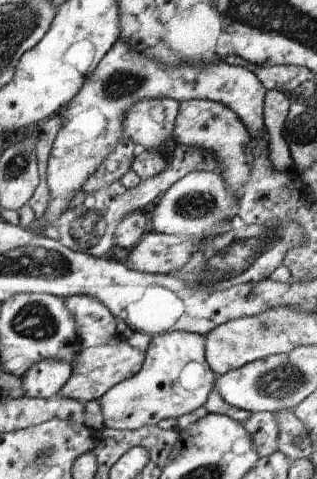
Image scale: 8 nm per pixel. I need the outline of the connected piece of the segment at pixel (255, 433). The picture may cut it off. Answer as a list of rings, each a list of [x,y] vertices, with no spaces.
[[[252,412],[241,424],[248,431],[250,439],[253,439],[254,449],[259,456],[276,452],[278,431],[276,431],[276,419],[273,413]]]

